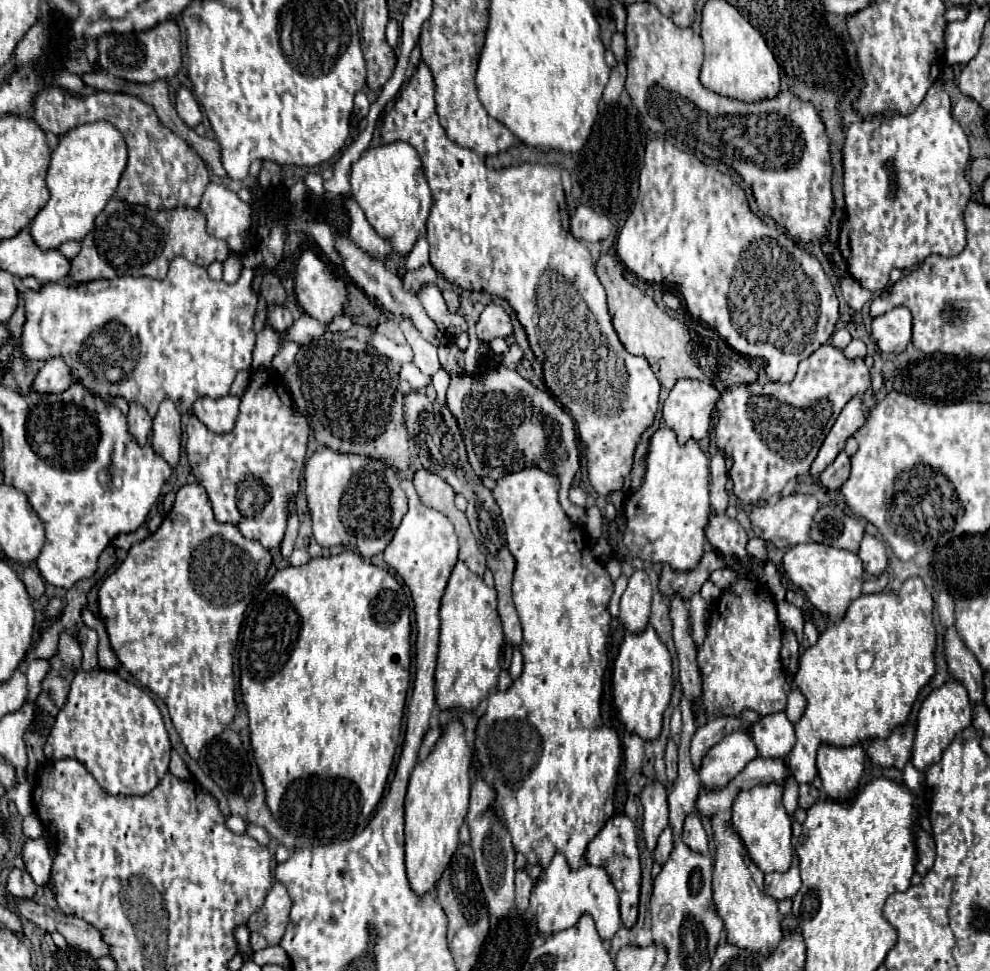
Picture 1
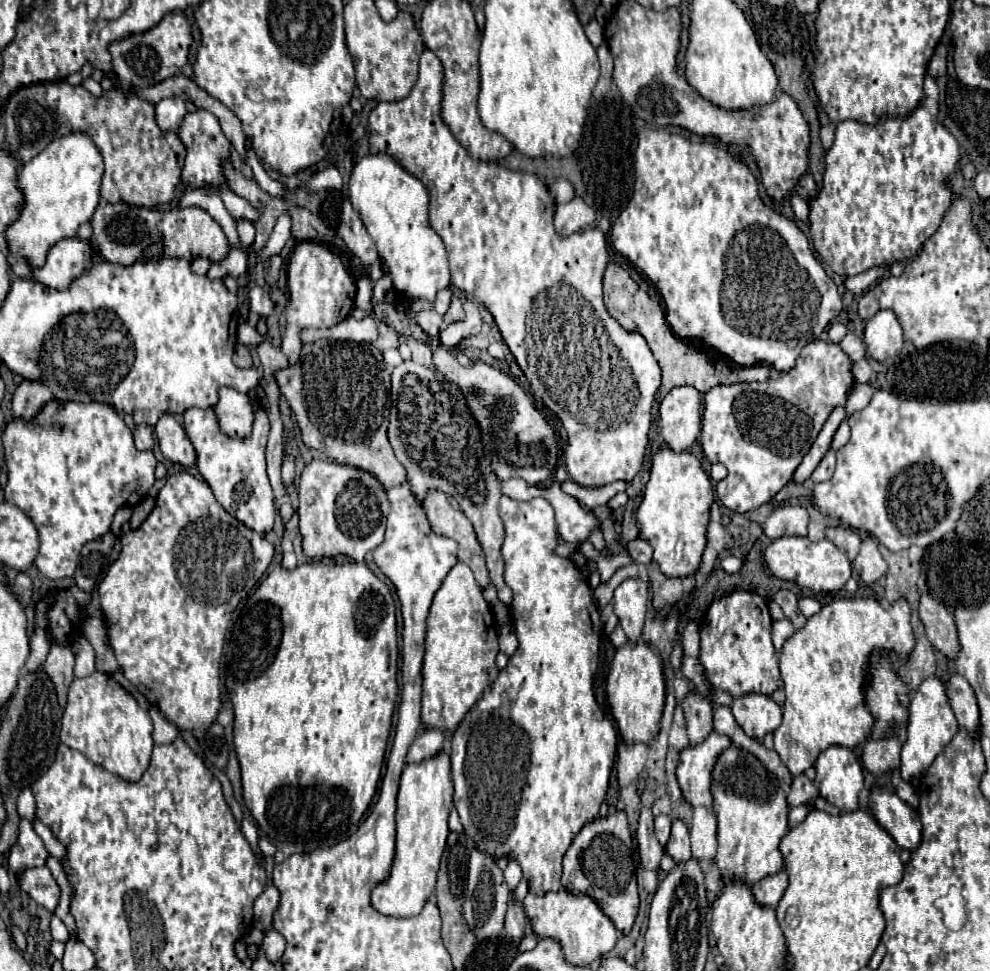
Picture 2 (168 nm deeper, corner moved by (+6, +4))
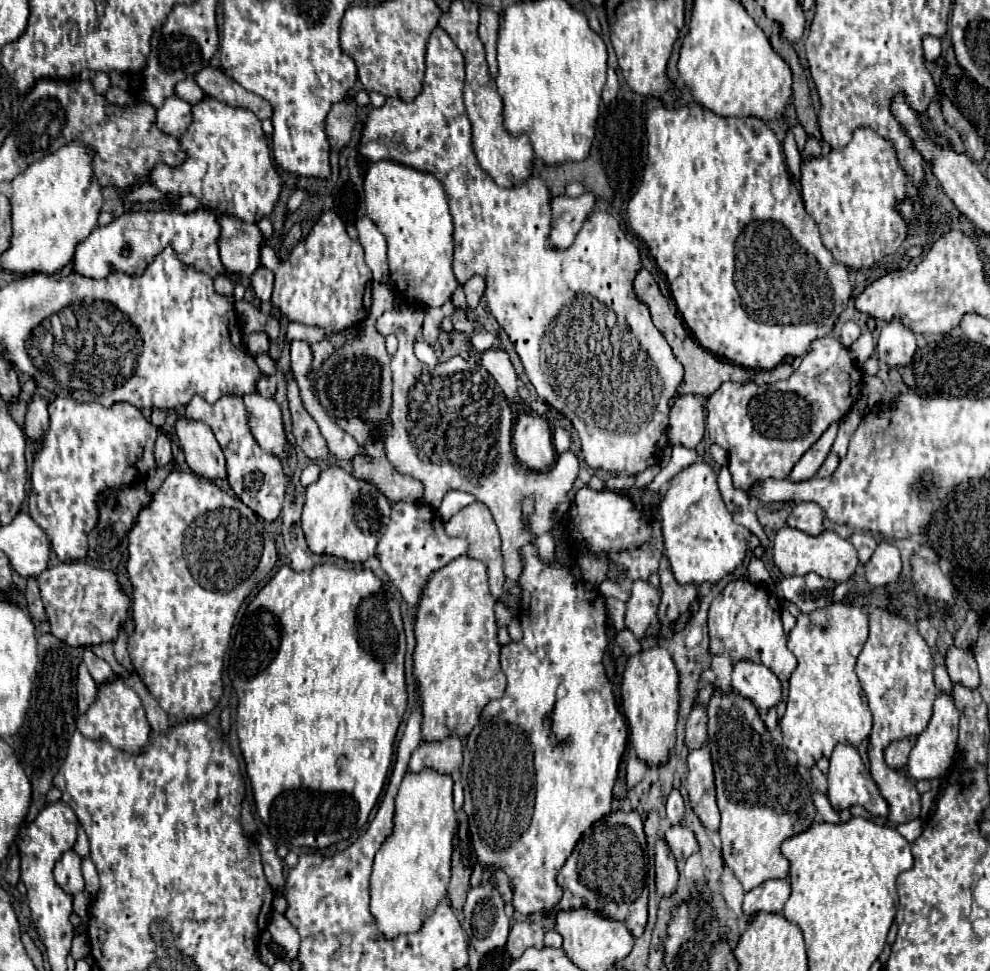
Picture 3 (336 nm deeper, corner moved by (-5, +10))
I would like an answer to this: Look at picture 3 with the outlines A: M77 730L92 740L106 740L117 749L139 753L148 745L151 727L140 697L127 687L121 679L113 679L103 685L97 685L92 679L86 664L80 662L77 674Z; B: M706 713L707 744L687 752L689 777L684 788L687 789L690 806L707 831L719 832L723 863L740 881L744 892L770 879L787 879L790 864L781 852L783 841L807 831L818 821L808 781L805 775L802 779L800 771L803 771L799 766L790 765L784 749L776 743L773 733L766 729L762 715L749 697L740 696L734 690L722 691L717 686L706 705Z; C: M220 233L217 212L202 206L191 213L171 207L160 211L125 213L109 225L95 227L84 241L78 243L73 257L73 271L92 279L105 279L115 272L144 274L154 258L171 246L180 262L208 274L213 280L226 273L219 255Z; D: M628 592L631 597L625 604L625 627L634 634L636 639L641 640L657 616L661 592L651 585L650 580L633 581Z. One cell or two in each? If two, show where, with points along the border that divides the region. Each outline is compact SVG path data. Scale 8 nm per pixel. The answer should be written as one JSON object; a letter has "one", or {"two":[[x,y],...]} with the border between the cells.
{"A":{"two":[[99,686],[92,704],[84,713],[79,714]]},"B":{"two":[[707,744],[714,775],[716,803],[720,813],[719,831]]},"C":"one","D":"one"}

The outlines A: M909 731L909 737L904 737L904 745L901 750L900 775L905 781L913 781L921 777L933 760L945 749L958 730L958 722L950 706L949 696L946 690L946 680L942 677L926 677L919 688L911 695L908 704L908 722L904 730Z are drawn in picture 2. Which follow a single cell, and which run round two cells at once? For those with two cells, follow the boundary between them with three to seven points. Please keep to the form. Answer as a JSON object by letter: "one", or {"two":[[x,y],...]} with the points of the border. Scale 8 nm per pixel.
{"A":"one"}

